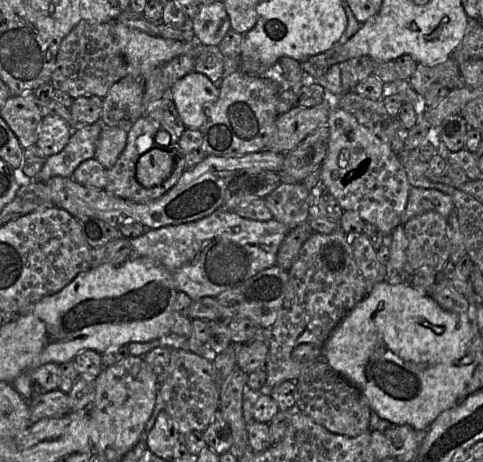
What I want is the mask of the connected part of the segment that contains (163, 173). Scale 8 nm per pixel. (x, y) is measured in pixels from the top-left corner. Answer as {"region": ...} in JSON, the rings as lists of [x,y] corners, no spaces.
{"region":[[[153,147],[143,153],[136,164],[136,179],[145,188],[161,185],[174,169],[172,154],[163,147]]]}

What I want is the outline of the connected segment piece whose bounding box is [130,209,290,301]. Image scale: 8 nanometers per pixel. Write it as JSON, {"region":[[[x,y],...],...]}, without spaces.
{"region":[[[217,209],[194,222],[147,229],[141,236],[130,239],[131,257],[146,257],[158,261],[171,274],[177,290],[197,301],[203,297],[216,297],[276,265],[279,247],[289,231],[286,225],[274,218],[269,221],[256,221],[243,218],[233,211]]]}

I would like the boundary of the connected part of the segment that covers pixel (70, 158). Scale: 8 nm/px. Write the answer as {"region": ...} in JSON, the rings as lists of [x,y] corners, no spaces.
{"region":[[[100,118],[91,125],[73,129],[66,146],[59,153],[47,156],[34,180],[47,181],[54,176],[71,177],[83,161],[95,157],[96,145],[105,127]]]}

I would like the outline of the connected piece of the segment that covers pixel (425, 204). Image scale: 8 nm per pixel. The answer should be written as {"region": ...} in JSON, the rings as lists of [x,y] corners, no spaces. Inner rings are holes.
{"region":[[[412,187],[400,224],[403,225],[414,216],[427,211],[435,211],[448,218],[453,210],[454,203],[449,195],[436,189]]]}

